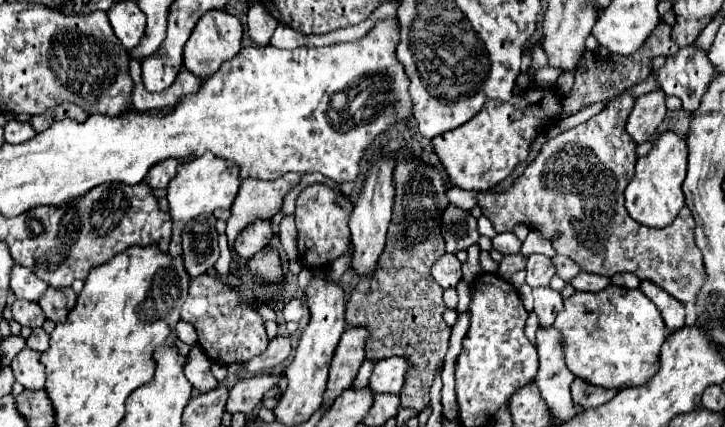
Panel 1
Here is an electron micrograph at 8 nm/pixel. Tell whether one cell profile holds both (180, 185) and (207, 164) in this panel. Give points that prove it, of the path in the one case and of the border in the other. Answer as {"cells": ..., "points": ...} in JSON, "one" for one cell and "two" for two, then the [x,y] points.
{"cells":"one","points":[[190,173]]}

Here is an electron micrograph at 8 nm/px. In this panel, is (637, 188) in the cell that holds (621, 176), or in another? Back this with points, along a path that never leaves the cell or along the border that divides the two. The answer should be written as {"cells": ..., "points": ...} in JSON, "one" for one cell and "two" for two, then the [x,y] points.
{"cells":"two","points":[[638,158],[635,164],[635,173],[624,191],[624,205],[633,220],[643,224],[643,226],[664,228],[672,224],[680,210],[686,205]]}

